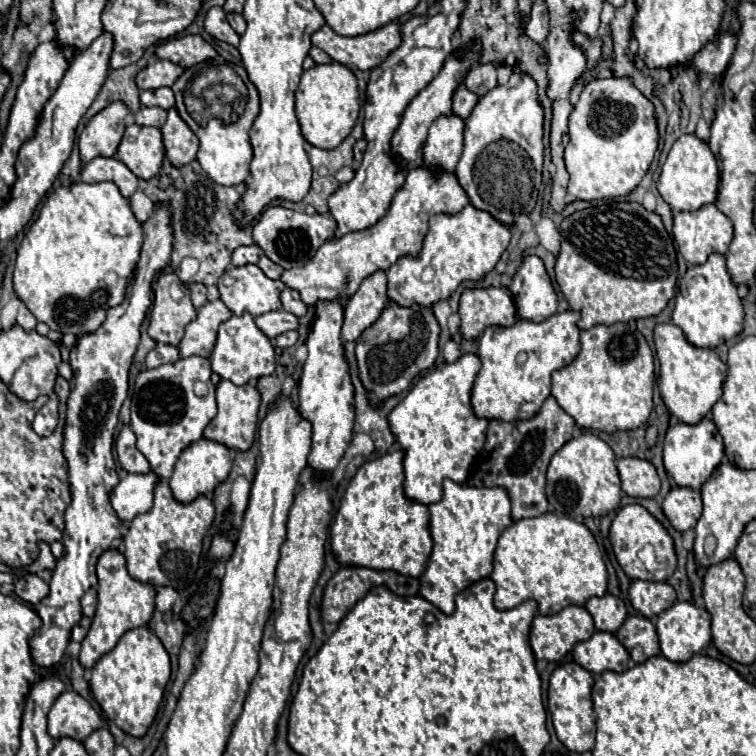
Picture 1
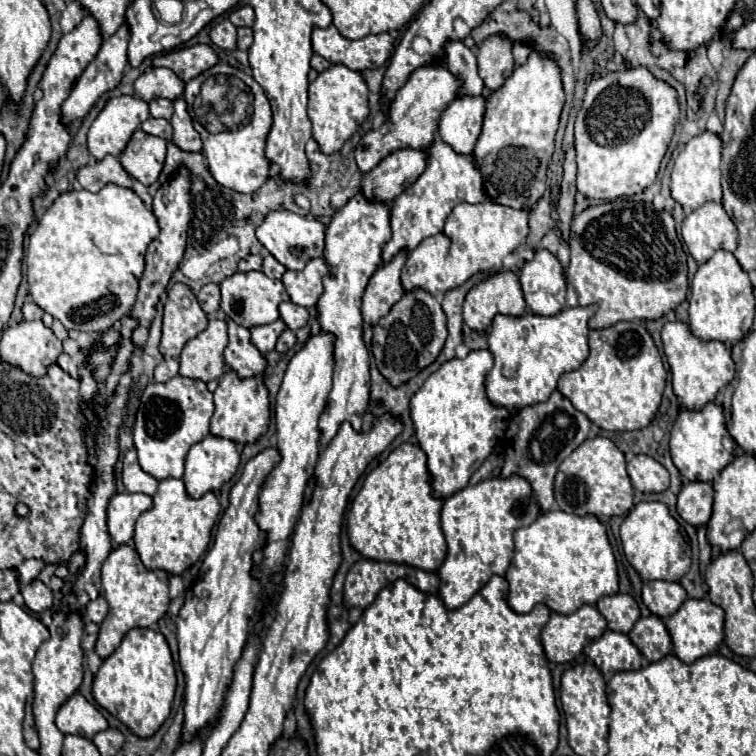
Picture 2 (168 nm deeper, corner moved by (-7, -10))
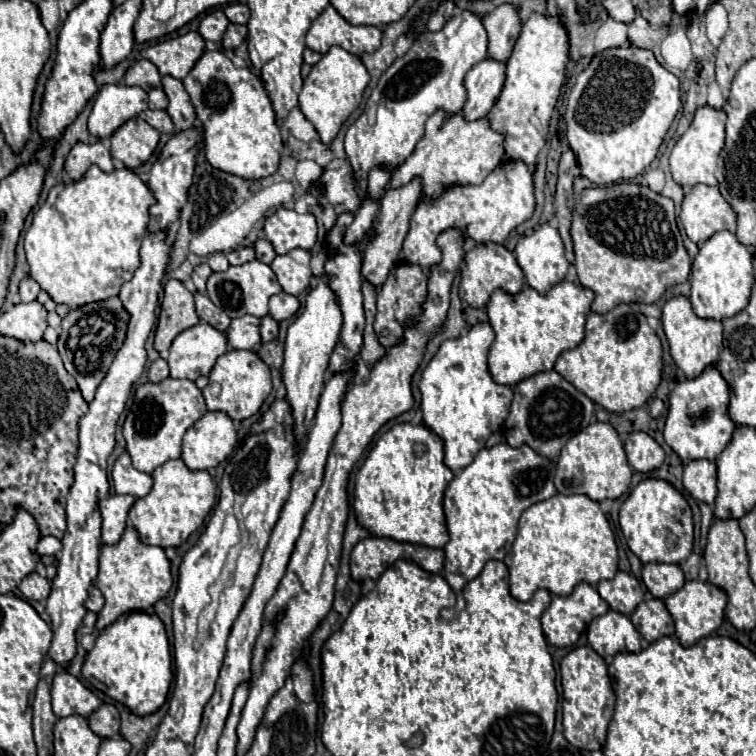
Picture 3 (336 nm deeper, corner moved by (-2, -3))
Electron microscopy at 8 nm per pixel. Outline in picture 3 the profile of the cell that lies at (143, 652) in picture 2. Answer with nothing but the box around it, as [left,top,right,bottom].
[82,613,172,715]

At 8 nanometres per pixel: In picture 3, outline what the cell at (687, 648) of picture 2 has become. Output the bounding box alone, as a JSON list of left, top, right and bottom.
[666,581,726,647]

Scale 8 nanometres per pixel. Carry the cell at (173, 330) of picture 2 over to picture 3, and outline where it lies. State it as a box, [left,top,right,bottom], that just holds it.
[154,279,200,355]

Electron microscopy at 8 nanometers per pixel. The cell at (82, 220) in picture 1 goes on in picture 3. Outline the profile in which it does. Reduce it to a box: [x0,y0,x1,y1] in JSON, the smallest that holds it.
[24,165,154,309]

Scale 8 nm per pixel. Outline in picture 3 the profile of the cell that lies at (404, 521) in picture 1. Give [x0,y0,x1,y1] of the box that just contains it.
[352,423,454,549]

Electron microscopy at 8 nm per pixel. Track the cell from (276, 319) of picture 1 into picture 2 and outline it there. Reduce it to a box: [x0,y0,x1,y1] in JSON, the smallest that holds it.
[251,320,285,354]

